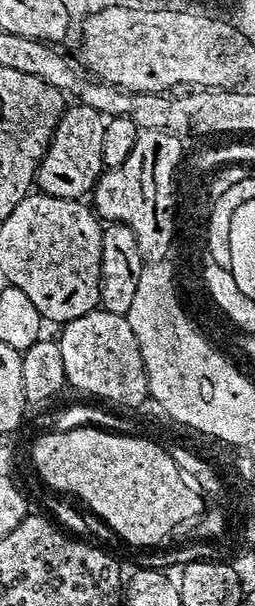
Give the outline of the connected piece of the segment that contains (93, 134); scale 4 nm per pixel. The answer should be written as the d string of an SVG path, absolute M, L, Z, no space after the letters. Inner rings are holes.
M71 104L64 109L57 128L53 132L47 151L35 173L34 185L42 193L58 198L78 198L92 193L93 187L103 173L102 149L107 123L97 108Z

